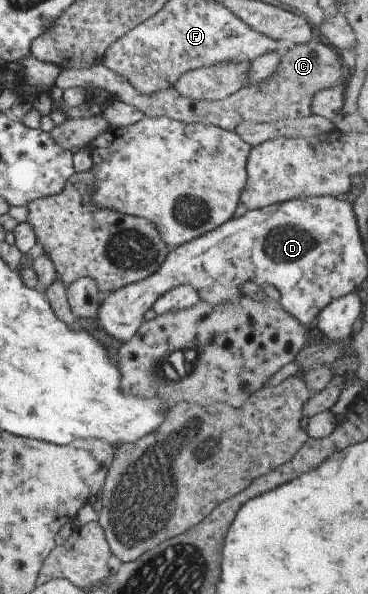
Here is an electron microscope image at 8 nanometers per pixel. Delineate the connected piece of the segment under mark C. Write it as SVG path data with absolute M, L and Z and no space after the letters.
M314 37L306 43L296 44L291 49L287 49L279 57L277 69L267 78L242 86L232 95L226 96L224 100L208 101L185 98L173 86L151 94L143 94L137 92L137 89L134 89L127 79L121 78L101 63L92 64L82 69L74 67L72 70L60 70L54 85L64 91L70 87L89 87L90 89L99 87L109 92L112 98L137 107L146 117L166 116L185 124L200 122L234 132L234 127L238 125L238 122L244 120L254 123L272 123L286 118L308 117L311 115L309 103L314 93L321 89L342 85L344 78L344 72L336 53L328 45L324 45Z

